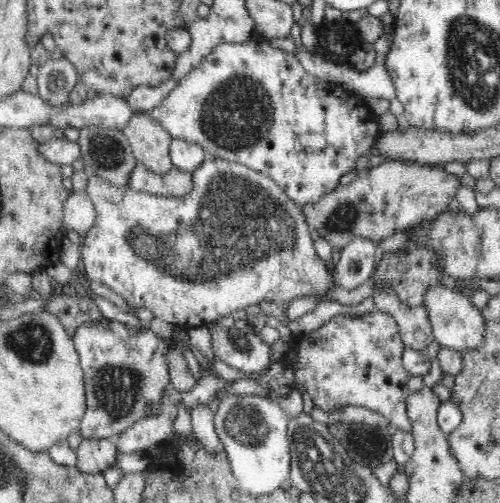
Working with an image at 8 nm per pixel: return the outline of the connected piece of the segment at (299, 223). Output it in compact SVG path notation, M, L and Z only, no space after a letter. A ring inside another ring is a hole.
M208 157L193 171L193 191L182 197L154 196L150 193L131 191L128 188L119 188L98 175L88 176L85 193L92 200L96 211L94 225L88 229L88 235L84 243L80 244L84 271L88 279L98 281L120 295L126 302L135 307L150 309L154 317L160 317L174 325L188 324L189 326L204 326L216 323L222 317L228 316L232 311L246 309L248 305L256 305L262 301L274 301L284 303L292 301L296 297L312 295L320 299L328 299L328 291L332 285L332 271L328 271L326 263L318 257L318 253L312 243L311 231L306 225L303 207L288 194L284 193L275 181L272 181L265 173L248 168L245 165L233 163L222 158Z

